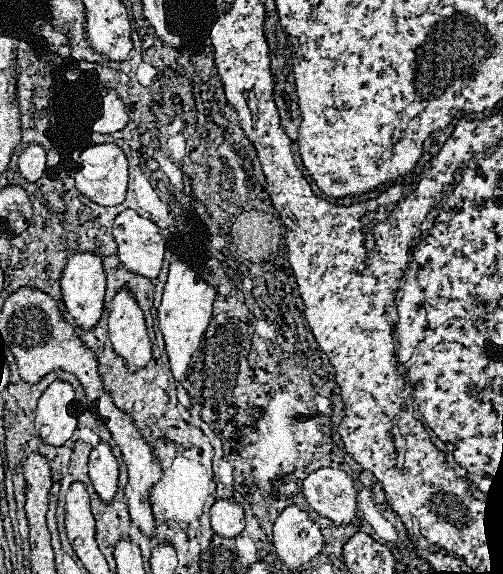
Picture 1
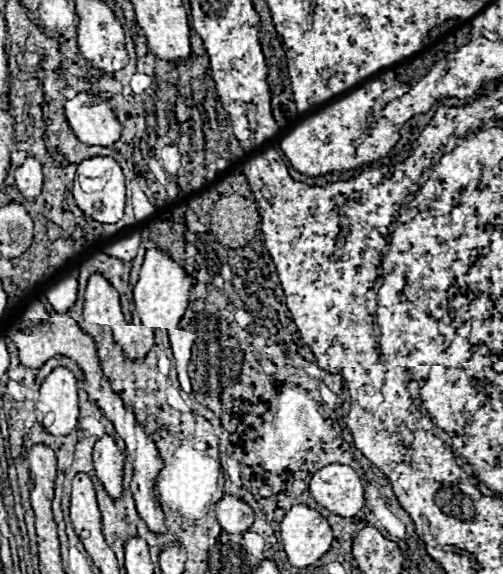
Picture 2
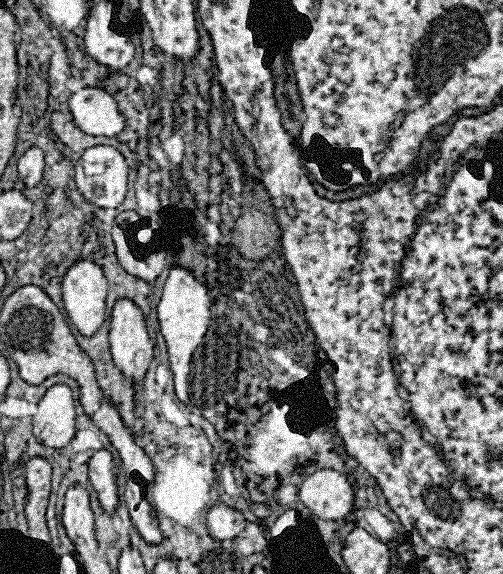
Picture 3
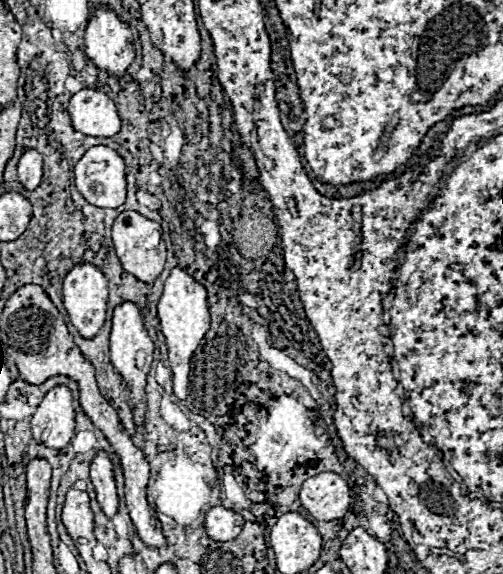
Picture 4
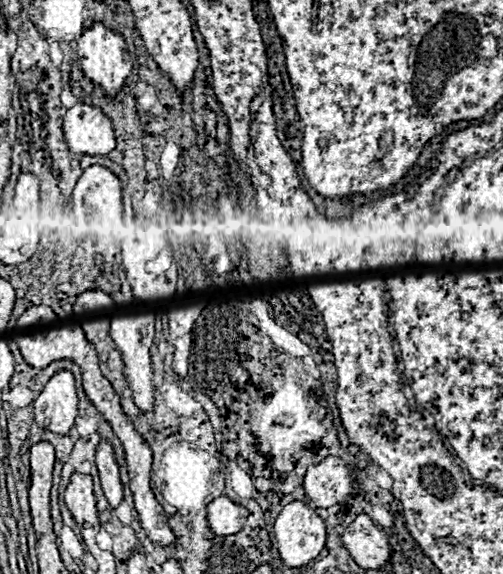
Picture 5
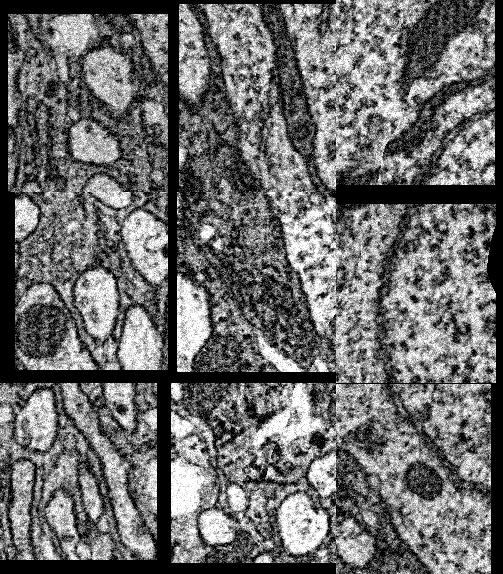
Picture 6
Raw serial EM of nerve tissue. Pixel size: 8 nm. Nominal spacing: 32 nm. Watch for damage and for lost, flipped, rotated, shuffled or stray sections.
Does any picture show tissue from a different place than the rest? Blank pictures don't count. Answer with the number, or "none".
none

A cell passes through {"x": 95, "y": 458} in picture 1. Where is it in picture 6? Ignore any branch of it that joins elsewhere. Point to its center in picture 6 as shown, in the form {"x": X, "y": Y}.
{"x": 93, "y": 503}

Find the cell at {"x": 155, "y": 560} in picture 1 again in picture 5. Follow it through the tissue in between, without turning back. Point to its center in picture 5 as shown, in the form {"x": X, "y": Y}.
{"x": 171, "y": 573}

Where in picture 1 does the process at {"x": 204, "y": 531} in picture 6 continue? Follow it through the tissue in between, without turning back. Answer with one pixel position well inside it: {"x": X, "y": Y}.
{"x": 227, "y": 517}

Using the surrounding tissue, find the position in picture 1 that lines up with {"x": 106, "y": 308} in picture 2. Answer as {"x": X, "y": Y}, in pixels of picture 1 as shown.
{"x": 131, "y": 327}

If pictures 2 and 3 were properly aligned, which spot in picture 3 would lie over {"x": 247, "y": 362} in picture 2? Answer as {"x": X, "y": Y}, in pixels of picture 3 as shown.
{"x": 242, "y": 371}

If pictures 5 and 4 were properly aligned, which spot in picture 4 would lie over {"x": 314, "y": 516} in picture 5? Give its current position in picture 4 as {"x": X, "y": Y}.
{"x": 310, "y": 529}

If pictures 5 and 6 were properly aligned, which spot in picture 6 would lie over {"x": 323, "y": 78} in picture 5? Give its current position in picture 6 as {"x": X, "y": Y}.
{"x": 333, "y": 78}

